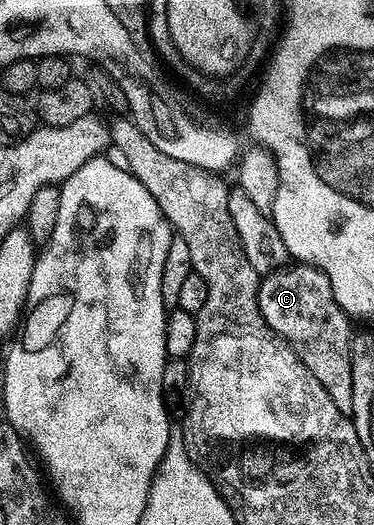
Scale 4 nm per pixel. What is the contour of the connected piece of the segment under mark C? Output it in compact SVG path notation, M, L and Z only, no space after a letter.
M291 264L272 270L260 281L261 316L273 332L277 332L295 349L305 368L317 376L321 388L329 392L329 400L345 415L353 408L353 368L351 367L352 319L337 304L329 276L315 266Z

